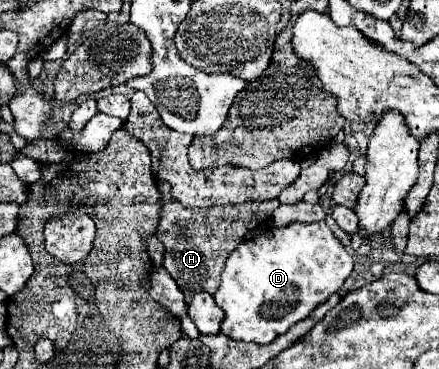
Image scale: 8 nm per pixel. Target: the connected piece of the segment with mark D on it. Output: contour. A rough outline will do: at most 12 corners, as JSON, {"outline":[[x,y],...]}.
{"outline":[[325,221],[243,241],[213,299],[221,333],[267,345],[339,291]]}

